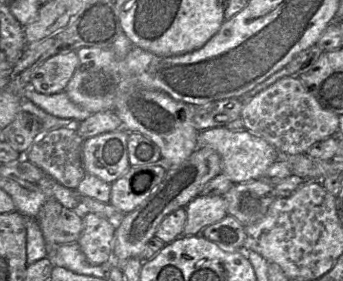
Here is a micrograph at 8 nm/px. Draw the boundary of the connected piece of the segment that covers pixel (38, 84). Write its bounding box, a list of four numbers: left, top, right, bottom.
[29,51,78,95]

